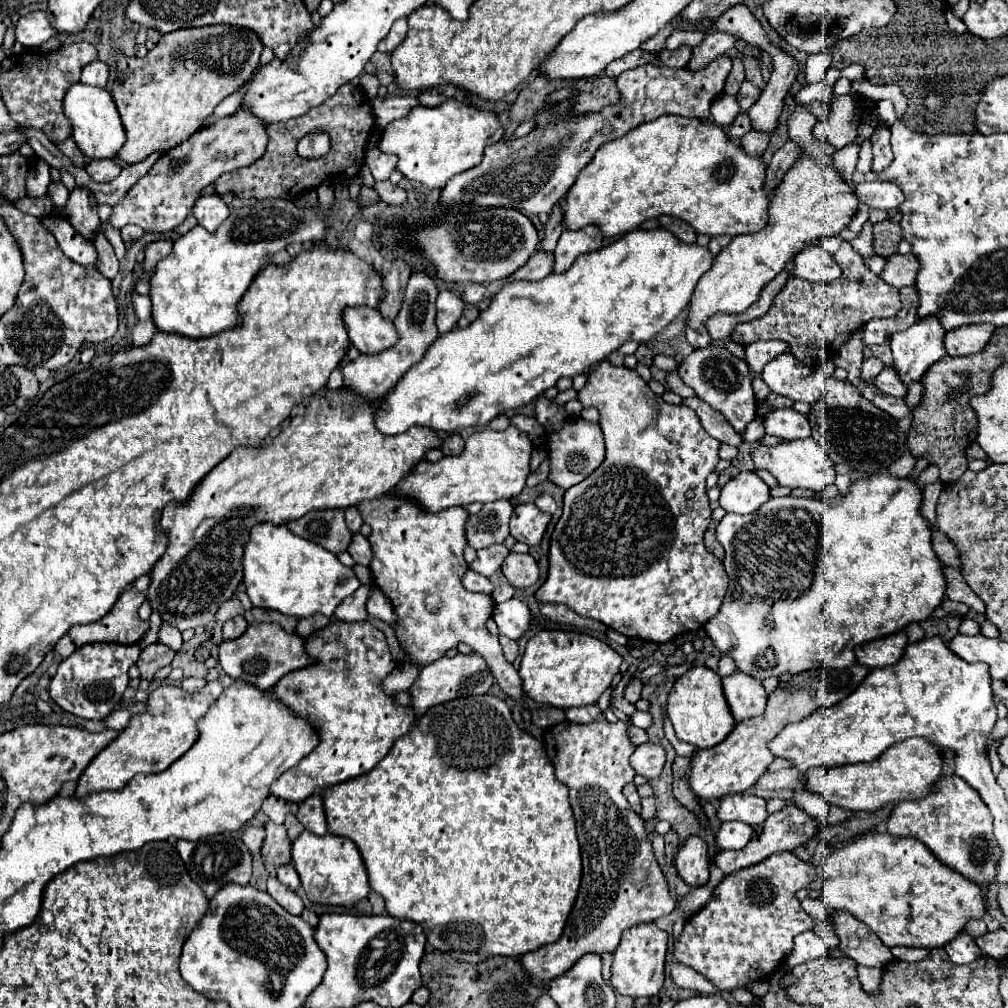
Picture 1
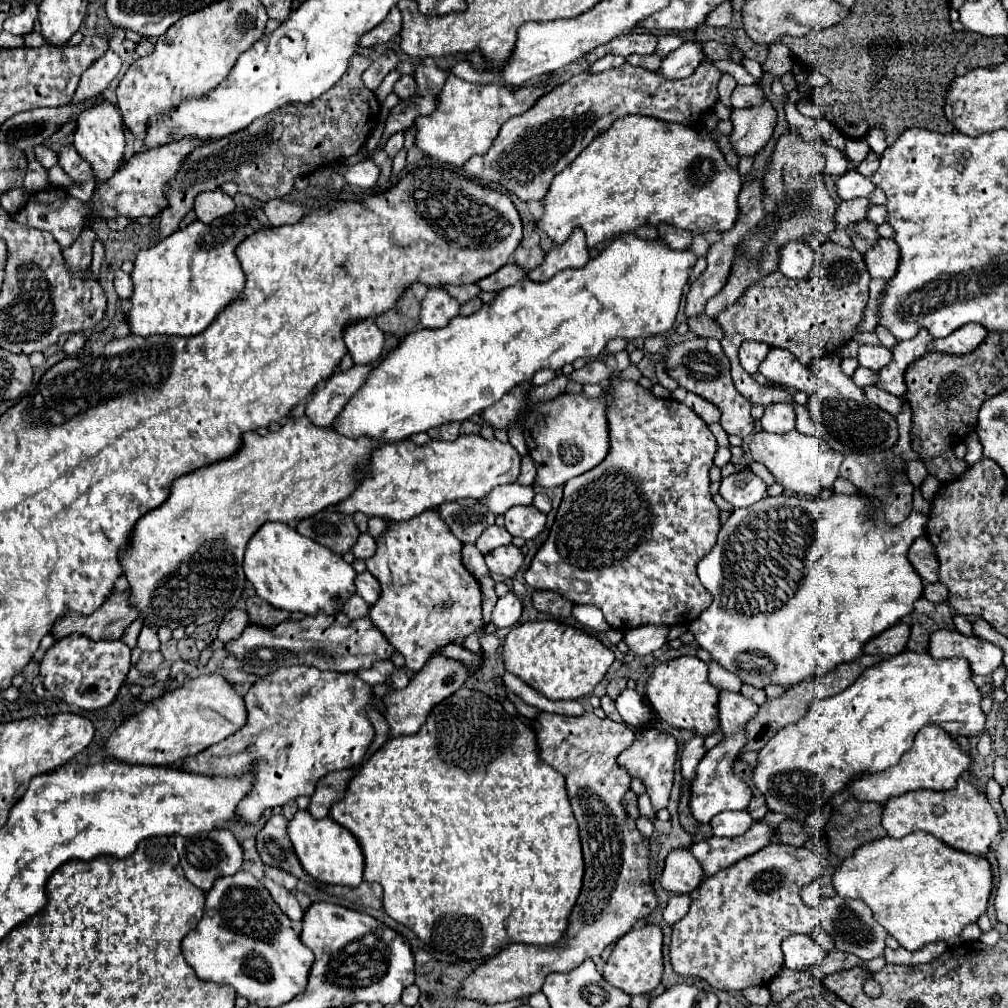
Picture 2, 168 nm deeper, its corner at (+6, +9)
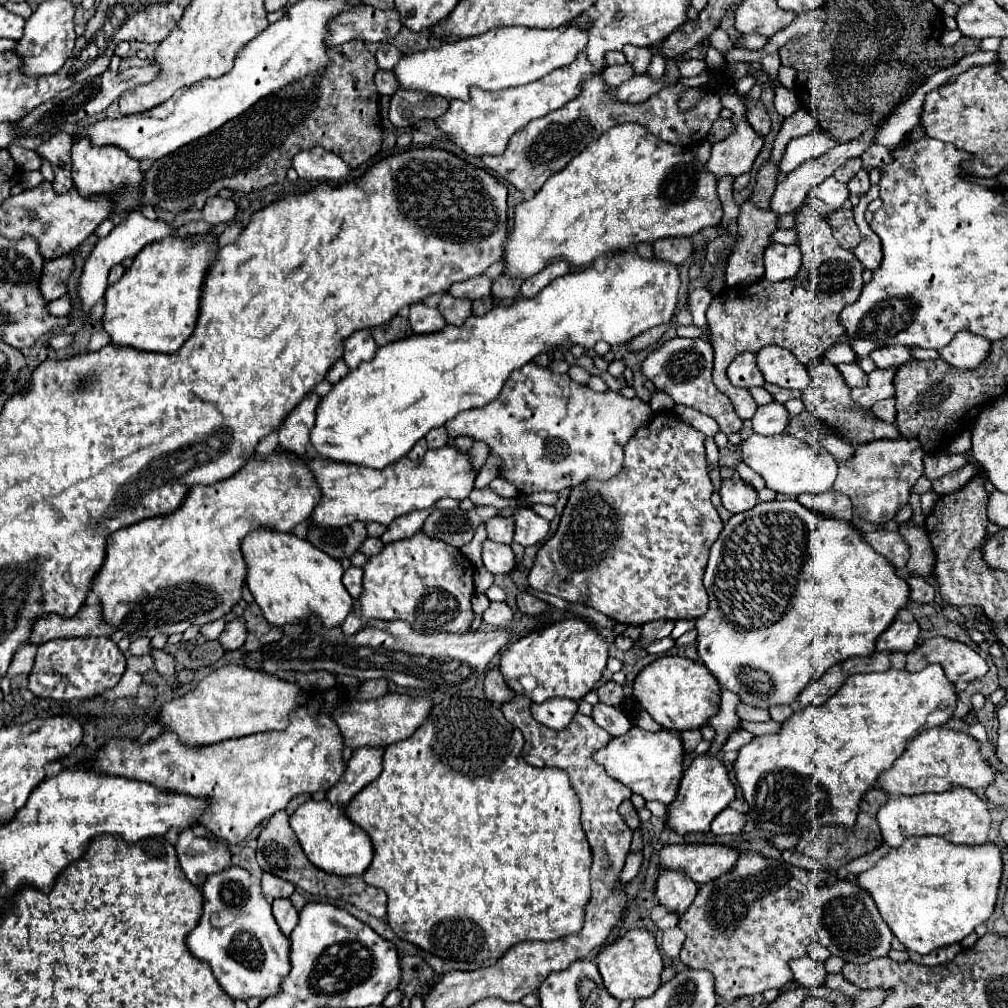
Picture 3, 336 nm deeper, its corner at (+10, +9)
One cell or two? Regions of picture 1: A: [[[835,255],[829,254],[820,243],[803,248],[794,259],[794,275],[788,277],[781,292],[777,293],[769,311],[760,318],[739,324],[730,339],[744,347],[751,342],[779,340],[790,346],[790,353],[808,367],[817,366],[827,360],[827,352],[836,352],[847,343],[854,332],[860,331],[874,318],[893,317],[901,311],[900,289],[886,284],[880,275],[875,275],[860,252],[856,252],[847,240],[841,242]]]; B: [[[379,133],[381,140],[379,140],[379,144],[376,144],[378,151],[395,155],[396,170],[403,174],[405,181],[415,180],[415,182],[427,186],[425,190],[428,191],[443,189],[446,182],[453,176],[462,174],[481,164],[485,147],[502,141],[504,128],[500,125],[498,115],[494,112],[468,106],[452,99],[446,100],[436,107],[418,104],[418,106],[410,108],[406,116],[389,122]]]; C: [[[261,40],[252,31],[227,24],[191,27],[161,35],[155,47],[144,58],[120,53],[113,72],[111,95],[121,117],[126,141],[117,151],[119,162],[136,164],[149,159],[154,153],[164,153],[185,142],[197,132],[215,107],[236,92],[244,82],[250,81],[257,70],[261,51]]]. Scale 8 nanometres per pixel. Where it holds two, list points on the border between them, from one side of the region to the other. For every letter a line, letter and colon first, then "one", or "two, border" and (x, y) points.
A: two, border (834, 256), (834, 259), (841, 268), (841, 273), (832, 281), (809, 281), (793, 275)
B: one
C: one

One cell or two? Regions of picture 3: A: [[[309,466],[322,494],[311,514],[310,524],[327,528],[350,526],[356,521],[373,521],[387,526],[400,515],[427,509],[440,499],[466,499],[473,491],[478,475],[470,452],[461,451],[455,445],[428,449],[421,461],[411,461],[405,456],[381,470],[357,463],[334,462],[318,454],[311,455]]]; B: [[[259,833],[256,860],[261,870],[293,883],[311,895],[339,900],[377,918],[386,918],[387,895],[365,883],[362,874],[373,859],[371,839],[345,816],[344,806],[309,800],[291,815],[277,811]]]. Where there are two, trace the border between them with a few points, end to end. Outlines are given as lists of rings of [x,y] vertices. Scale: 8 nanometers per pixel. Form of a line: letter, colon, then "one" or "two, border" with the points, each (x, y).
A: one
B: two, border (290, 815), (289, 826), (296, 836), (302, 851), (314, 866), (339, 876), (361, 876)

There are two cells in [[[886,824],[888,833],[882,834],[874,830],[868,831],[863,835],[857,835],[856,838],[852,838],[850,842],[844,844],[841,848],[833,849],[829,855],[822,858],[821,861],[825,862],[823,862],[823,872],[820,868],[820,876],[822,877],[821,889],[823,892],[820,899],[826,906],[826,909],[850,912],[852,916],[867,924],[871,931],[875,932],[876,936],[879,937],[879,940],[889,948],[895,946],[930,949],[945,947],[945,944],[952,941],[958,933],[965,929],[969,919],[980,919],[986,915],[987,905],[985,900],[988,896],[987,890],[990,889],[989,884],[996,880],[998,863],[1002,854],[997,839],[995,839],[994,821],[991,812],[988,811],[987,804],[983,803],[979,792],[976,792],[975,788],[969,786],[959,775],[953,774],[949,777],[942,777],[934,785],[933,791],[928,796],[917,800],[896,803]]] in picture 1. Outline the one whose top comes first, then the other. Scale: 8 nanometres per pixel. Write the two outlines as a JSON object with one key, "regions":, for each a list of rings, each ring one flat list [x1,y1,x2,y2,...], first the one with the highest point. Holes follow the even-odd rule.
{"regions":[[[953,774,949,777,942,777,933,791,924,798,911,801,900,801,896,803,886,822,888,833,896,838,915,838,931,850,933,855,943,865,948,866,954,872,958,872,964,878,971,880,981,888,983,897,987,898,989,884,996,880,998,863,1001,857,1001,848,994,835,994,821,987,804,975,788,969,786,959,775]],[[868,831,866,834,857,835,852,840,841,848,833,849,829,855,823,857,823,872,820,868,820,876,822,877,822,903,826,906,826,909,835,911,850,912,852,916,855,916,864,924,867,924,871,928,872,932,875,932,879,940,885,944,885,946,892,948,895,946,905,947,918,947,918,948,930,948,935,949,938,947,945,947,949,941,957,936,962,930,965,929,967,921,972,918,980,919,986,915,986,898,981,893,981,888,977,884,971,882,967,878,964,878,958,872,954,872,948,866,943,865,935,858,931,850,923,844,923,842,916,840,915,838,896,838,889,833,881,833,877,831]]]}

